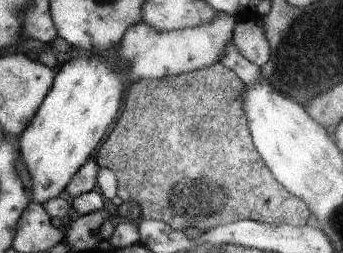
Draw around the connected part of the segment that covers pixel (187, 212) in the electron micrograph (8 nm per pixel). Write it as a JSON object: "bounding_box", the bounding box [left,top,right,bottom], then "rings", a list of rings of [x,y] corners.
{"bounding_box":[95,62,312,233],"rings":[[[220,62],[158,80],[134,81],[128,90],[120,120],[108,134],[108,140],[100,144],[95,156],[101,167],[116,173],[117,195],[126,203],[134,201],[138,204],[142,218],[165,222],[179,231],[196,227],[203,233],[209,228],[243,220],[293,227],[312,223],[312,214],[306,203],[288,193],[275,180],[252,144],[243,107],[244,90],[243,80]]]}

